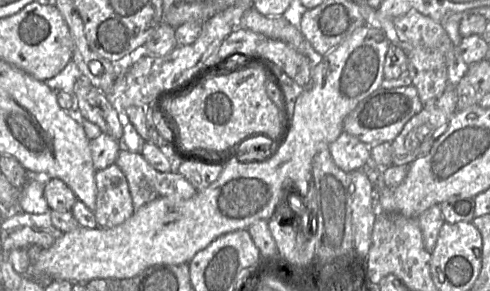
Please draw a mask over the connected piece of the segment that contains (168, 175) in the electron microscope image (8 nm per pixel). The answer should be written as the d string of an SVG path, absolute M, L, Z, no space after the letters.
M120 149L115 164L128 181L134 211L160 197L188 200L197 192L180 173L156 170L141 153Z

